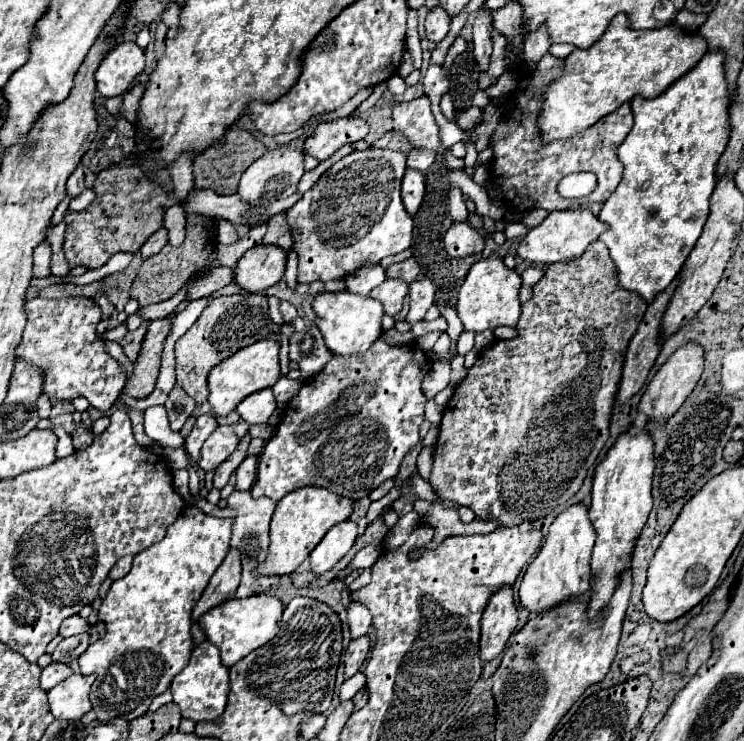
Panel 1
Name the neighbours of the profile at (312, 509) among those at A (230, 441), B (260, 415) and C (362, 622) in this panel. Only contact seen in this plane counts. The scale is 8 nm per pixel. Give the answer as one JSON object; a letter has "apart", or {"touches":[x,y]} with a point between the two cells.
{"A":"apart","B":"apart","C":"apart"}

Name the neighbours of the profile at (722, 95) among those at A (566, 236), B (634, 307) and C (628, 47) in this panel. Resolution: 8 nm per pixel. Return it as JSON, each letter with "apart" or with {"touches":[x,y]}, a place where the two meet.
{"A":{"touches":[603,222]},"B":{"touches":[617,273]},"C":{"touches":[671,83]}}

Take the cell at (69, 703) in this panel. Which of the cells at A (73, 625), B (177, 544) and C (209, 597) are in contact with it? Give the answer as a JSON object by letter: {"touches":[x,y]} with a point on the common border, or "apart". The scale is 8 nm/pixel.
{"A":"apart","B":{"touches":[90,690]},"C":"apart"}

